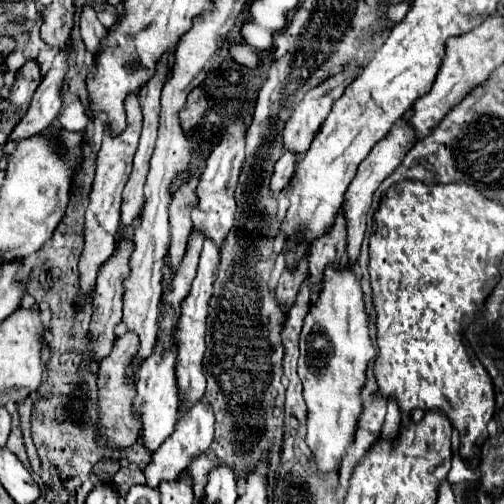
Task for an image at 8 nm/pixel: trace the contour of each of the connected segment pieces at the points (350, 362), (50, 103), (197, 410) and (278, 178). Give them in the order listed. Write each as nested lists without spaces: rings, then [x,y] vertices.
[[[328,268],[324,290],[304,320],[298,360],[298,376],[304,384],[304,402],[308,406],[306,444],[312,450],[312,462],[320,474],[338,470],[340,460],[346,456],[346,448],[354,442],[362,416],[360,392],[366,384],[368,362],[376,356],[366,324],[368,316],[362,302],[360,280],[352,268]]]
[[[70,44],[64,50],[60,50],[58,56],[54,58],[50,72],[46,74],[46,78],[40,82],[38,90],[32,96],[32,104],[30,104],[28,112],[10,132],[10,136],[8,136],[10,142],[32,138],[32,136],[40,134],[58,116],[58,112],[62,108],[62,96],[60,96],[62,78],[68,70],[68,52],[70,52]]]
[[[198,402],[196,406],[192,406],[192,410],[188,410],[188,414],[184,414],[184,418],[178,418],[174,434],[170,438],[166,438],[166,442],[160,446],[160,450],[156,450],[152,454],[152,460],[144,468],[146,486],[158,488],[160,482],[164,482],[164,480],[168,480],[168,482],[178,480],[190,468],[190,464],[210,448],[212,438],[214,438],[214,414],[206,408],[206,404]]]
[[[282,154],[282,158],[274,166],[274,174],[270,178],[270,196],[276,198],[276,194],[290,182],[292,170],[294,170],[294,154]]]

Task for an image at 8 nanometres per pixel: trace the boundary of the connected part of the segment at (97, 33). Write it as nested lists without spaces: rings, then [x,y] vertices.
[[[84,6],[82,14],[80,14],[80,36],[86,44],[88,52],[98,52],[100,48],[100,40],[106,36],[108,28],[104,28],[98,18],[96,18],[96,10],[92,6]]]

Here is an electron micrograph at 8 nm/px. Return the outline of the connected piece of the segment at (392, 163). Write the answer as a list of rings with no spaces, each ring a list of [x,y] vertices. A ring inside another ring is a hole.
[[[400,120],[388,134],[388,138],[384,138],[384,142],[376,144],[376,150],[372,150],[372,154],[358,166],[358,174],[354,176],[354,180],[350,182],[346,194],[344,194],[344,218],[346,218],[346,232],[348,232],[348,244],[346,244],[346,256],[348,256],[348,266],[354,266],[358,262],[360,256],[360,246],[362,246],[362,238],[364,238],[364,230],[366,230],[366,212],[372,204],[372,194],[376,192],[376,188],[380,186],[380,182],[390,176],[396,166],[400,164],[400,160],[404,158],[404,154],[414,146],[416,136],[412,136],[412,128],[406,126],[406,120]]]

